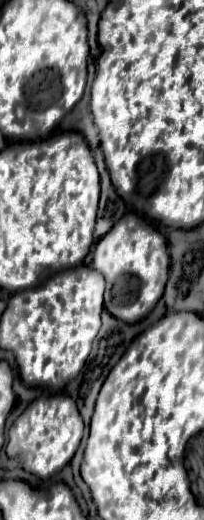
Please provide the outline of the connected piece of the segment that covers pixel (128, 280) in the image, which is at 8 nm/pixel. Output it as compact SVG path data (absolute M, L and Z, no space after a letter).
M126 214L96 244L92 266L106 278L106 310L126 324L136 324L154 310L164 294L170 272L170 256L164 236L150 222L138 218L136 214Z

